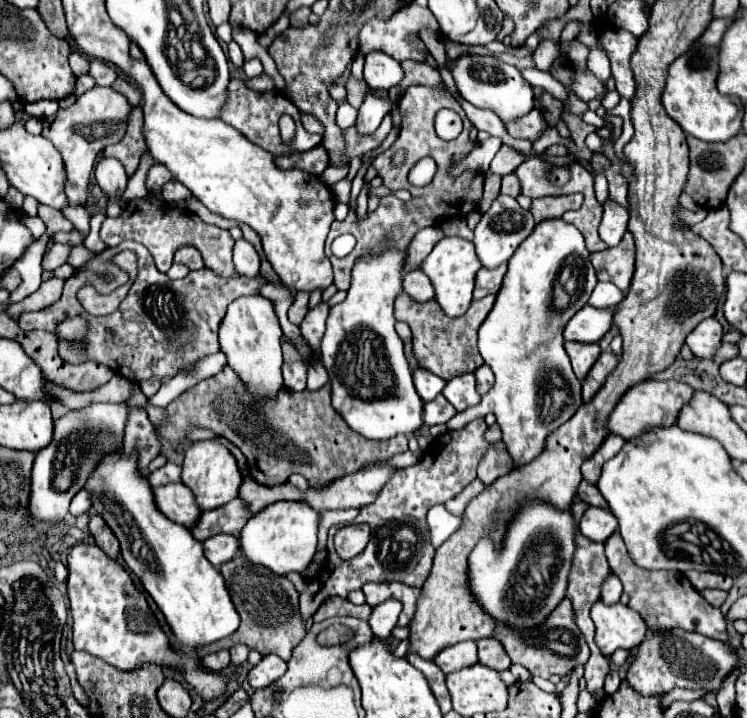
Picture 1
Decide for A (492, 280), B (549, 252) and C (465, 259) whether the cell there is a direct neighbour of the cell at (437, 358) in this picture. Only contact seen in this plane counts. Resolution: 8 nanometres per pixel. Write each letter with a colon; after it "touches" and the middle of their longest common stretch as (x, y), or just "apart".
A: touches (485, 295)
B: touches (478, 330)
C: touches (450, 316)

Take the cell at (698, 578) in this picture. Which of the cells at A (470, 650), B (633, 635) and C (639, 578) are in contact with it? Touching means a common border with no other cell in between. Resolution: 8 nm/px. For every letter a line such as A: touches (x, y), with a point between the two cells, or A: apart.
A: apart
B: apart
C: touches (691, 583)

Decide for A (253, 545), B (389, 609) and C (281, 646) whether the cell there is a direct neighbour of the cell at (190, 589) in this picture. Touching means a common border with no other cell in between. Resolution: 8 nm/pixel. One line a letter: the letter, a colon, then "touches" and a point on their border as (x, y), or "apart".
A: apart
B: apart
C: touches (234, 607)

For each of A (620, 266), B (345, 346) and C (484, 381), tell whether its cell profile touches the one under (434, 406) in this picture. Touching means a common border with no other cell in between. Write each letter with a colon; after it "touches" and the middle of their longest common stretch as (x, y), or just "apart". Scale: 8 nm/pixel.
A: apart
B: touches (422, 415)
C: apart

